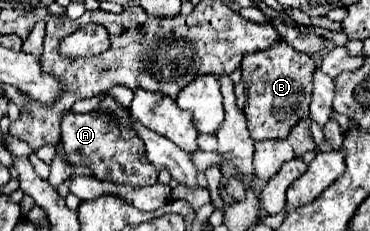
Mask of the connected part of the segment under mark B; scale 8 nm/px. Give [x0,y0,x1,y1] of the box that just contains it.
[241,42,315,142]

